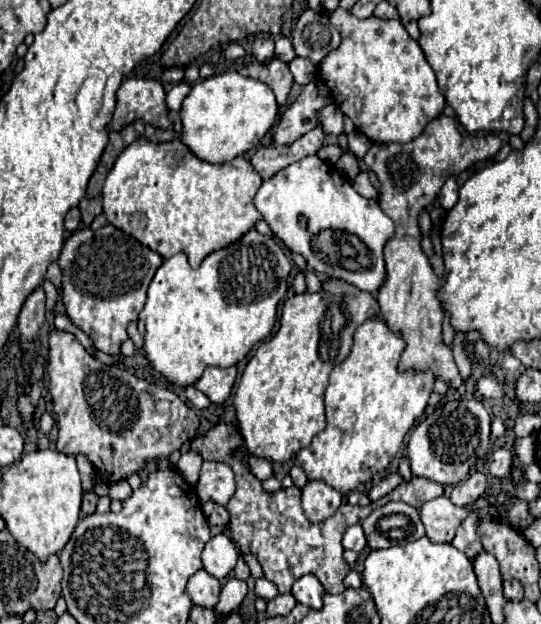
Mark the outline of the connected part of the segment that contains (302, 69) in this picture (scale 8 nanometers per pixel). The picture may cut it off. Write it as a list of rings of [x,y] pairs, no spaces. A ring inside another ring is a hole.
[[[296,57],[290,63],[290,71],[294,75],[294,81],[300,85],[306,85],[316,77],[316,67],[308,59],[302,59],[302,57]]]

